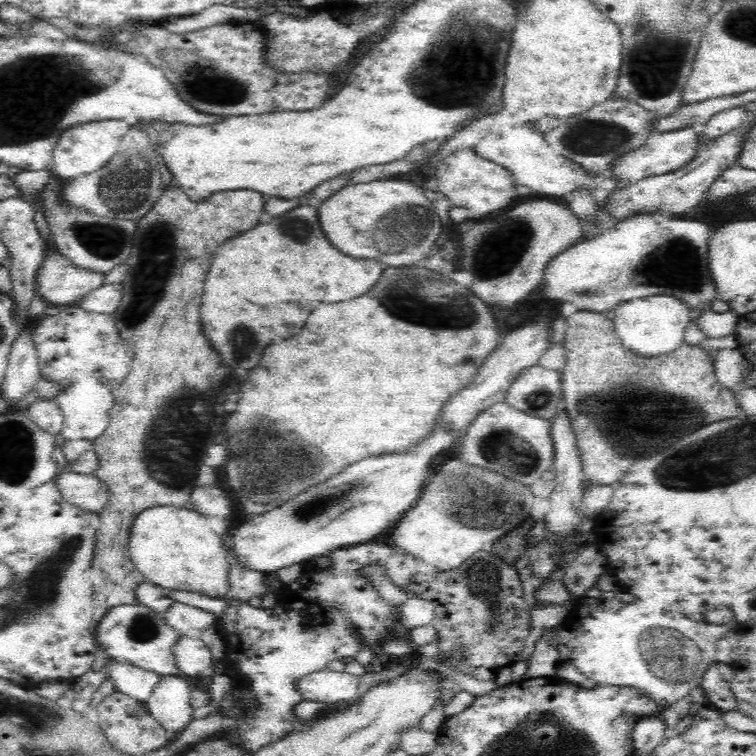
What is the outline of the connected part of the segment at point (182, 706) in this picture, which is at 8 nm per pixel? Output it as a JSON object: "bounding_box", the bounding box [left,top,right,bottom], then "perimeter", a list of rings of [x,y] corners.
{"bounding_box":[146,674,199,734],"perimeter":[[[162,674],[146,700],[149,713],[166,730],[178,734],[199,715],[190,705],[190,696],[190,685],[182,675]]]}

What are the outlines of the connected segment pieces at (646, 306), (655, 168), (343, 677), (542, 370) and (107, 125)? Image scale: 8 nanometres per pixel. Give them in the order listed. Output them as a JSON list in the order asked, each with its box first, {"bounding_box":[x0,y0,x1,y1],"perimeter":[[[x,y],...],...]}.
[{"bounding_box":[606,296,695,357],"perimeter":[[[672,296],[634,298],[622,302],[606,315],[614,323],[616,335],[624,348],[640,357],[662,357],[685,343],[685,331],[695,315],[688,305]]]},{"bounding_box":[613,124,704,184],"perimeter":[[[690,124],[690,126],[678,128],[678,130],[670,130],[670,132],[662,132],[659,129],[654,131],[651,135],[648,135],[645,144],[638,150],[626,153],[615,162],[613,177],[628,184],[650,176],[681,169],[685,164],[696,158],[702,144],[704,144],[704,140],[699,138],[699,134],[693,126],[694,124]]]},{"bounding_box":[297,668,368,702],"perimeter":[[[326,668],[304,676],[299,680],[297,689],[300,690],[303,700],[317,700],[318,702],[342,702],[352,700],[358,696],[360,682],[368,679],[367,676],[356,676],[346,671],[330,671]]]},{"bounding_box":[505,363,564,419],"perimeter":[[[542,363],[523,370],[505,393],[505,402],[514,409],[526,411],[526,414],[537,415],[540,418],[547,419],[554,418],[562,408],[564,396],[560,373],[549,369]]]},{"bounding_box":[50,119,133,181],"perimeter":[[[114,119],[82,123],[80,126],[66,129],[55,146],[50,164],[51,174],[67,181],[106,166],[118,152],[122,136],[132,125],[133,122],[130,120]]]}]

